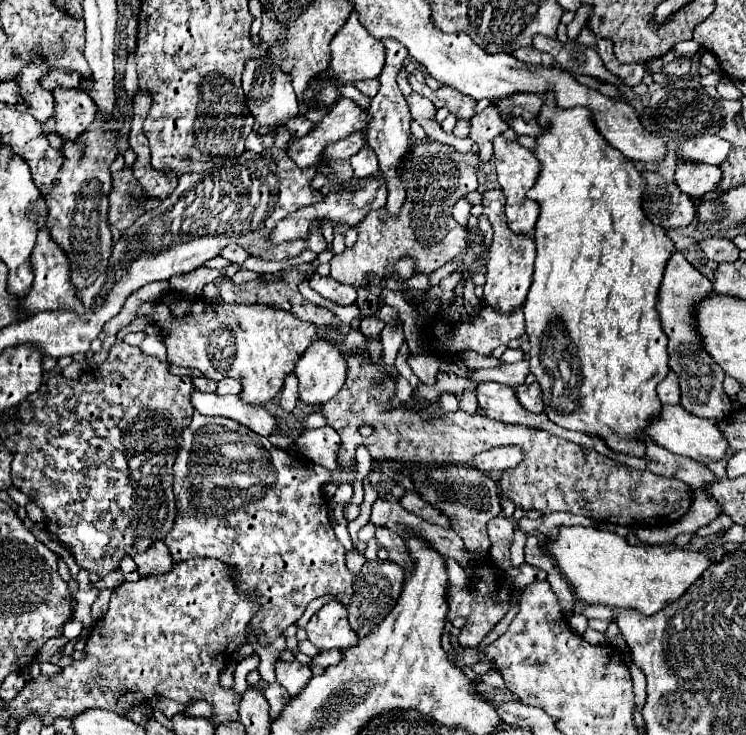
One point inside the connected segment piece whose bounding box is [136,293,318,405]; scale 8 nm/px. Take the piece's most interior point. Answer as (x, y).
(258, 344)

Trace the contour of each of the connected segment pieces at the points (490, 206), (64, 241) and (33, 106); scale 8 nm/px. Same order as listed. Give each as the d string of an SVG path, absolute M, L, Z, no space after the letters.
M500 189L486 191L482 199L484 215L492 223L494 239L490 245L490 259L488 259L488 273L486 273L486 285L484 285L484 301L506 315L512 315L516 307L522 307L528 295L528 289L532 285L532 273L534 273L534 257L536 257L536 245L530 235L514 235L508 231L506 215L504 215L504 193Z
M96 117L92 127L80 135L76 141L64 143L64 167L54 181L54 189L44 195L50 209L48 231L50 237L60 245L70 261L70 281L76 289L90 287L108 265L112 251L112 233L108 227L108 193L112 189L110 165L116 159L116 137L118 133L108 133L120 127L120 119L104 121Z
M36 59L34 63L28 63L16 83L20 85L20 93L24 103L20 103L20 111L32 113L32 117L40 123L46 123L54 115L54 97L50 91L40 87L40 77L48 73L48 67L42 59Z

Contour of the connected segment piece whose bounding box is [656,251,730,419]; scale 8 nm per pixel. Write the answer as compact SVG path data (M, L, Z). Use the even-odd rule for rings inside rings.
M672 253L666 263L664 279L658 289L658 303L656 311L660 315L662 331L668 335L668 355L670 355L670 369L680 377L680 391L682 391L682 407L698 417L712 417L712 419L726 419L730 415L730 399L722 389L724 371L712 361L712 357L704 351L700 335L694 327L694 305L704 299L704 295L712 293L712 281L706 279L700 271L696 271L682 253Z

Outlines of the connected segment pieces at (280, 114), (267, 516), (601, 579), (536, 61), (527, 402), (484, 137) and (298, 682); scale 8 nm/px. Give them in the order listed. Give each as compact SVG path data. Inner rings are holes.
M268 55L254 57L248 61L248 65L242 73L242 89L244 89L248 111L250 111L250 115L254 115L254 119L260 127L270 127L272 131L276 131L278 127L286 125L288 119L292 119L300 113L300 105L296 101L290 77L282 69L278 69L270 61Z
M196 413L194 419L192 419L192 425L188 429L192 431L192 435L188 435L186 449L178 451L178 459L174 463L174 495L176 495L176 507L178 507L178 519L174 523L174 529L164 539L164 543L170 549L174 561L186 561L186 559L192 559L192 557L214 557L214 559L220 559L220 561L228 563L228 567L234 571L234 575L238 579L238 587L244 593L254 593L256 595L256 599L258 599L258 603L260 603L263 610L260 610L251 619L250 626L254 627L256 633L264 631L268 635L270 643L278 635L282 635L286 625L292 625L302 617L302 613L306 611L306 607L308 607L308 603L312 599L318 599L318 597L324 597L324 595L332 595L342 605L348 605L350 597L352 597L352 579L354 579L354 575L346 567L344 547L336 539L334 529L332 529L332 525L328 521L328 503L326 503L326 499L322 495L322 487L330 481L332 473L328 469L312 463L306 457L292 455L288 451L276 449L274 445L270 445L270 441L266 437L260 437L254 431L248 431L246 427L242 427L236 421L226 419L226 417L202 417L202 415Z
M560 527L558 539L546 539L546 547L552 551L562 575L574 587L574 593L580 601L588 605L600 603L618 609L638 609L642 615L654 615L662 611L664 605L676 601L714 563L704 551L678 549L672 545L630 545L624 537L594 527Z
M522 47L514 53L514 57L528 65L544 65L544 55L540 51L536 51L534 47Z
M534 381L532 385L520 385L516 389L518 401L522 403L524 409L528 409L530 413L542 413L544 411L544 403L542 403L542 395L540 395L540 385Z
M488 105L484 111L480 111L472 117L470 125L472 125L470 127L470 137L478 143L480 161L488 163L492 159L492 141L504 129L508 129L508 123L504 123L496 105Z
M278 659L276 661L276 679L280 681L280 685L284 685L288 689L290 695L298 695L308 685L308 679L312 679L312 671L306 665L300 665L298 661L284 663Z

